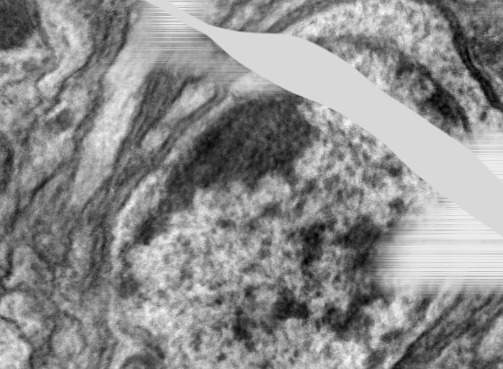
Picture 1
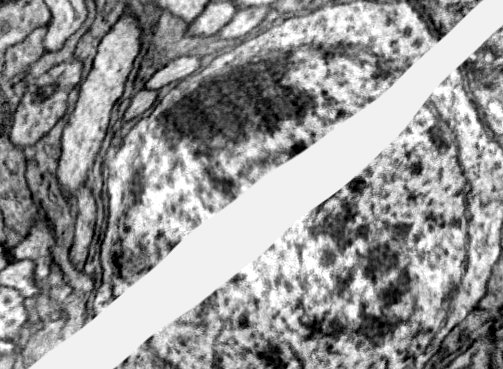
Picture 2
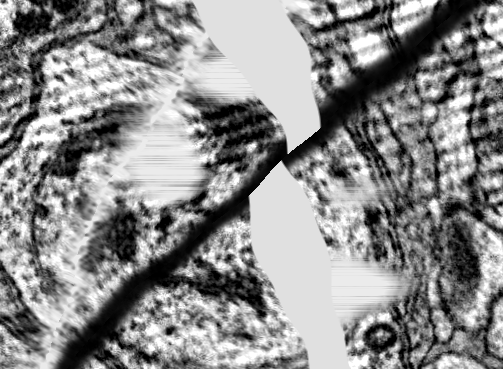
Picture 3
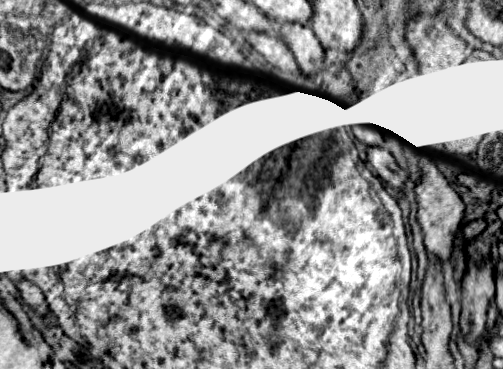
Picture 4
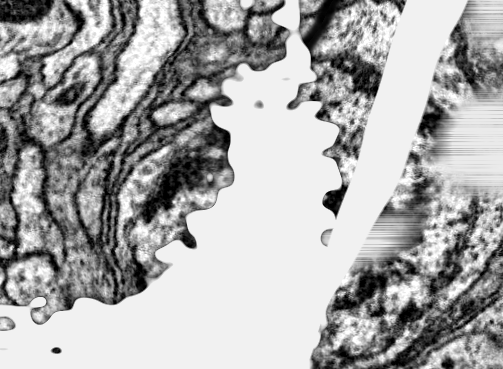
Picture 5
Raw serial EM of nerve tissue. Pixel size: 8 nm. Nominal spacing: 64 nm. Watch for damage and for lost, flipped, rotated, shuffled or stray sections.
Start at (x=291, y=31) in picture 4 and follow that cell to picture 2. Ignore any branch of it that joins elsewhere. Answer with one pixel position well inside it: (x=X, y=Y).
(x=209, y=23)

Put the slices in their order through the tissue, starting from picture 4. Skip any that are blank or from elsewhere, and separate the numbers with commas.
4, 2, 1, 5, 3

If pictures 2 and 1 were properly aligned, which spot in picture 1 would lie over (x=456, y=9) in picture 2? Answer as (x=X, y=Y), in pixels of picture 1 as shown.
(x=473, y=10)

